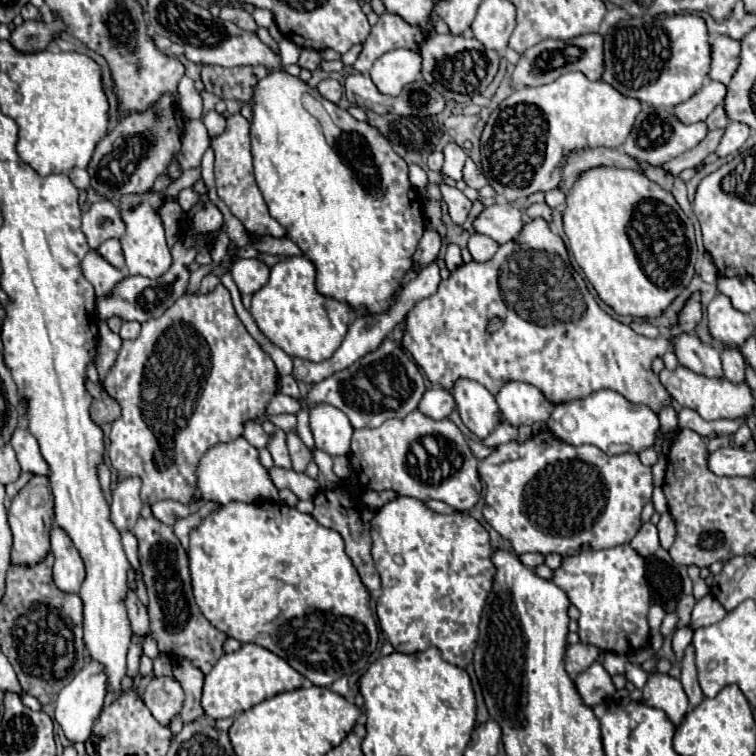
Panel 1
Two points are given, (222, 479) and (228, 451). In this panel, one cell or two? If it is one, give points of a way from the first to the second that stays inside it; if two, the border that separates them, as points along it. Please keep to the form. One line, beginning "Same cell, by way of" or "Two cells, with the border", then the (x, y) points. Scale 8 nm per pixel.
Same cell, by way of (227, 465)

